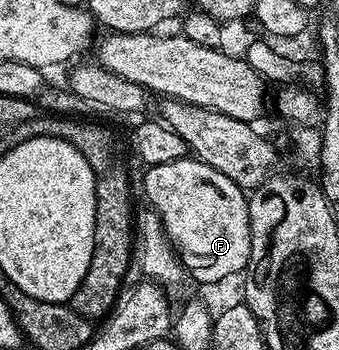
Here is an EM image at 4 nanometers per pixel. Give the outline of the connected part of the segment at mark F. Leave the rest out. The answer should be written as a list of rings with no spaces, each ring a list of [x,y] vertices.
[[[185,157],[145,168],[142,187],[147,203],[159,213],[164,232],[181,262],[197,284],[213,283],[247,268],[252,234],[245,190],[225,174],[195,157]]]

